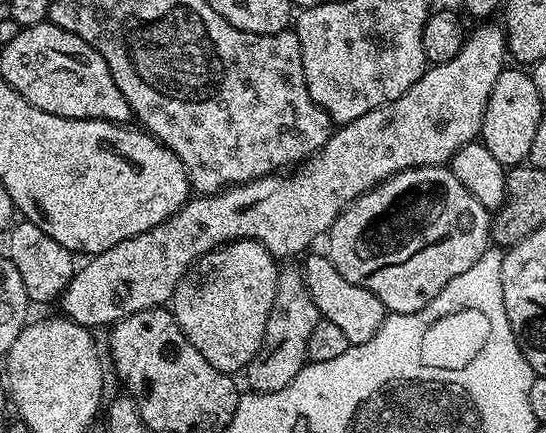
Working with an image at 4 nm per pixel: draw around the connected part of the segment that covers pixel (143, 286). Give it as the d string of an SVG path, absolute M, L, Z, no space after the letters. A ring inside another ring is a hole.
M486 20L469 31L466 35L466 42L460 48L460 52L452 60L440 62L431 65L420 76L420 80L416 80L416 84L412 84L412 88L408 88L408 92L404 92L404 96L400 96L400 100L392 100L388 104L384 104L380 108L376 108L372 112L368 112L364 116L360 116L356 120L339 125L334 133L330 135L329 140L311 156L301 163L297 168L291 169L289 172L279 172L269 174L263 178L257 178L251 182L241 182L238 186L228 186L225 190L219 190L216 194L208 194L205 196L191 197L190 201L180 207L168 220L164 220L160 224L156 224L156 228L152 228L148 232L140 232L140 236L132 236L128 240L124 240L120 244L116 244L112 248L108 248L102 254L95 254L89 260L77 267L72 276L72 280L66 286L60 299L62 305L61 313L67 318L71 318L76 324L87 328L95 328L94 326L103 326L109 328L115 322L119 322L124 316L128 316L132 312L140 312L141 310L152 310L162 308L173 299L174 289L177 288L178 282L187 270L194 265L195 261L204 257L209 250L214 250L217 246L225 246L228 242L239 242L240 240L252 240L258 242L268 253L273 254L275 259L283 260L282 258L290 258L293 254L301 255L303 252L309 251L310 246L318 237L325 235L329 231L331 224L337 222L339 216L342 215L344 207L356 201L364 192L368 192L374 186L379 186L381 182L387 182L394 174L399 174L405 170L412 168L420 168L421 166L446 166L449 163L451 156L460 148L464 148L464 144L475 141L481 135L482 121L484 120L484 112L488 108L488 96L492 96L492 88L496 88L496 80L500 76L500 72L507 65L508 51L506 49L506 31L501 25L497 26L497 21Z

